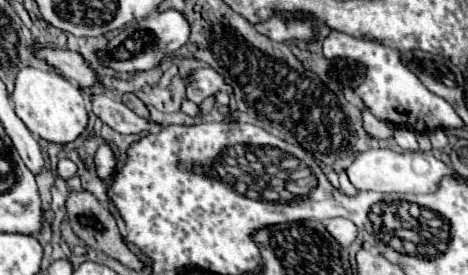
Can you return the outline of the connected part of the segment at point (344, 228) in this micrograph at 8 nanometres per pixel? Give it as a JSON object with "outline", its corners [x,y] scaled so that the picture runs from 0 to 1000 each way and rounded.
{"outline":[[[720,789],[720,796],[707,796],[699,804],[699,840],[733,891],[733,898],[746,898],[759,862],[763,862],[763,825],[754,804],[746,796],[733,796],[733,789]]]}

